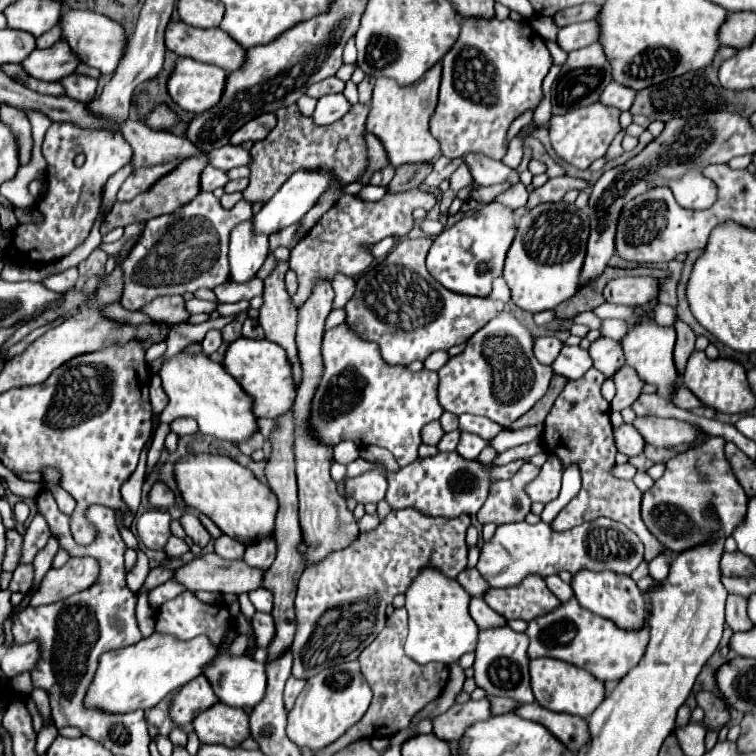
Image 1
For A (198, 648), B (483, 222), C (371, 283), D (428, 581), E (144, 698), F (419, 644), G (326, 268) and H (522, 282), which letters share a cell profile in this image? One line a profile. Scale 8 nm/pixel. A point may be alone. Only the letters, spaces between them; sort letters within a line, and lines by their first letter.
A E
B
C
D F
G
H

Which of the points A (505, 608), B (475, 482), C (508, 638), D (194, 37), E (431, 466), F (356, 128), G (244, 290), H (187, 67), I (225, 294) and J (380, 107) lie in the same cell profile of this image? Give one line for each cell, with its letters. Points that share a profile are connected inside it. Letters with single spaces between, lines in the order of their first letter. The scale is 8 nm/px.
A
B E
C
D
F
G I
H
J

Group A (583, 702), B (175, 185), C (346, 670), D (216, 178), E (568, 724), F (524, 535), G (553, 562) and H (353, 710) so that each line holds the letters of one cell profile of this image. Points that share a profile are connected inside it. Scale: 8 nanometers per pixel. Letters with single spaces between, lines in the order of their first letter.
A
B
C H
D
E
F G

